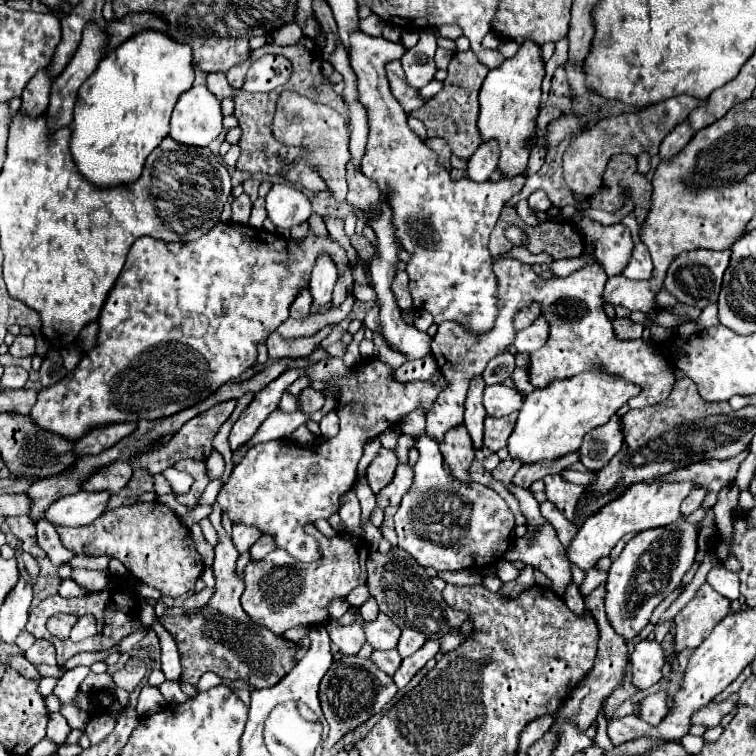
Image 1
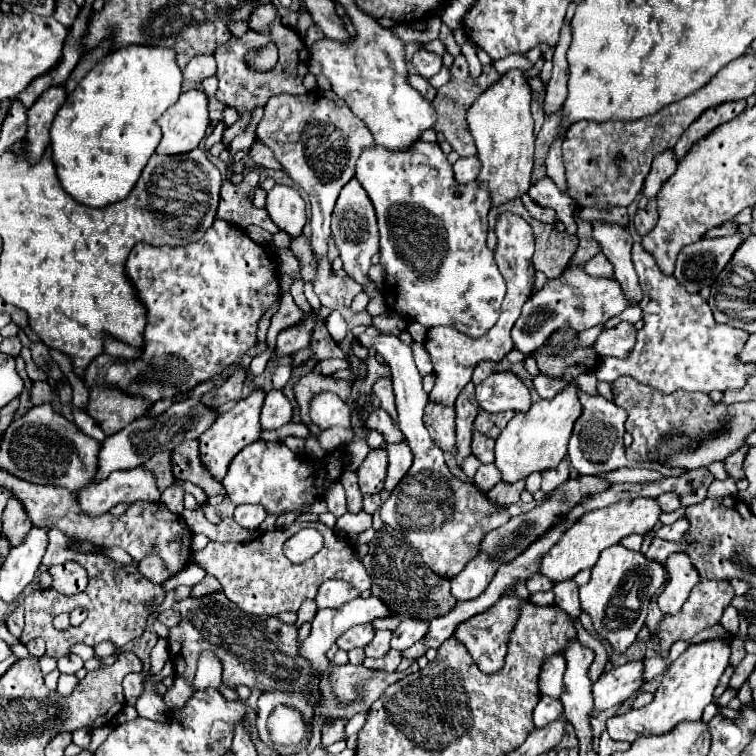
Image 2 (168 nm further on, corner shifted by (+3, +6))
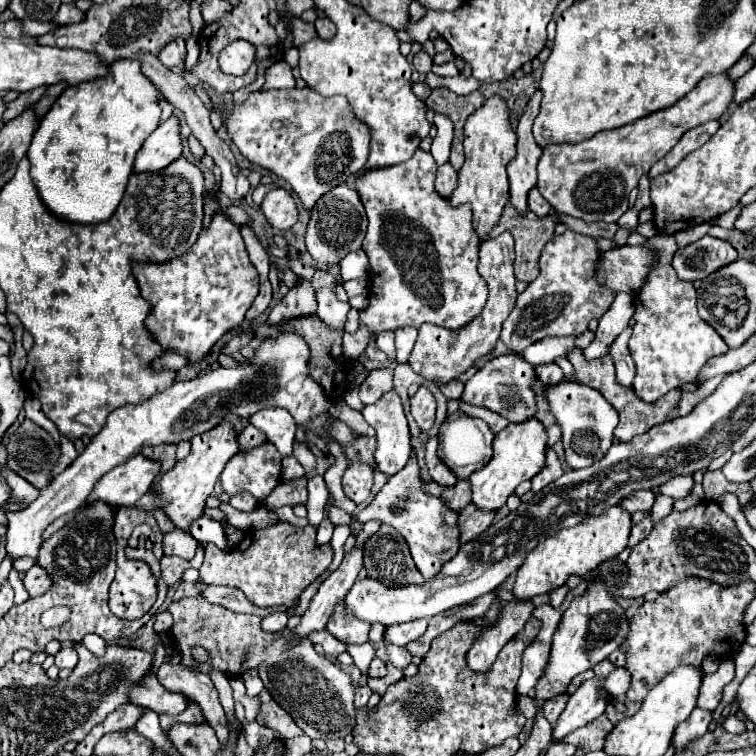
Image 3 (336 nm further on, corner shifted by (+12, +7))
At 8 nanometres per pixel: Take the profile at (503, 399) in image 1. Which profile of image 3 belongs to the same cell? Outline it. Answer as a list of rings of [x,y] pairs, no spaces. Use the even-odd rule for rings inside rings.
[[[502,354],[492,360],[488,360],[468,382],[462,394],[462,400],[472,404],[472,406],[482,406],[488,408],[500,416],[504,416],[512,424],[526,422],[536,416],[536,396],[532,390],[532,384],[536,380],[534,366],[524,360],[522,354]]]

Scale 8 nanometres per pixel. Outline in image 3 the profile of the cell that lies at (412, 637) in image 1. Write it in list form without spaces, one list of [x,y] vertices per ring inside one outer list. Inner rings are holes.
[[[412,620],[412,622],[402,622],[402,624],[392,624],[388,626],[388,640],[396,646],[406,646],[408,642],[420,638],[428,628],[428,620]]]

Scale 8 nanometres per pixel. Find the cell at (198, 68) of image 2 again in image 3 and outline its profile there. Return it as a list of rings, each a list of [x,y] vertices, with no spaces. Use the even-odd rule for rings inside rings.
[[[174,38],[170,44],[166,44],[160,54],[158,54],[158,60],[172,68],[172,66],[178,66],[178,64],[184,64],[184,58],[186,58],[186,46],[184,46],[184,40],[182,38]]]

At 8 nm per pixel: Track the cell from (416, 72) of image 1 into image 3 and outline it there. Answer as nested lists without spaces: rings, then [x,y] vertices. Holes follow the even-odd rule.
[[[420,50],[420,52],[414,56],[412,64],[414,64],[414,70],[418,70],[418,72],[422,72],[422,74],[428,74],[430,68],[432,68],[432,58],[430,58],[426,52]]]

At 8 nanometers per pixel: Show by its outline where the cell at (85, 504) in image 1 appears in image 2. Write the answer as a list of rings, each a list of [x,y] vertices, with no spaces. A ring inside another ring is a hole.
[[[143,467],[127,469],[127,471],[113,471],[107,479],[89,483],[83,489],[77,489],[75,501],[79,509],[89,515],[97,517],[113,509],[117,503],[123,501],[159,501],[161,491],[155,485],[153,473]]]

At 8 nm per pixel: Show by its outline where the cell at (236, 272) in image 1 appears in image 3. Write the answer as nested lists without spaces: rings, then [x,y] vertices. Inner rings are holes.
[[[216,214],[210,228],[200,232],[196,244],[182,258],[168,264],[140,262],[132,270],[142,296],[154,304],[146,326],[166,350],[180,352],[190,362],[202,360],[218,338],[242,324],[260,284],[242,234],[226,214]]]

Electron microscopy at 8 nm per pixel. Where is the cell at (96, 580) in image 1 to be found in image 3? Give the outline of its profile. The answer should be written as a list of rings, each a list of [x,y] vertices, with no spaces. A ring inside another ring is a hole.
[[[34,564],[24,574],[24,588],[28,590],[30,598],[36,598],[36,596],[44,594],[48,590],[48,584],[52,584],[52,580],[48,580],[48,572],[44,572],[38,564]]]

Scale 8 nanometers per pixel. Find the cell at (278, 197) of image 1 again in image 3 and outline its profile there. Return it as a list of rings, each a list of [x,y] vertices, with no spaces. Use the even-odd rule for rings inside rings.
[[[276,188],[266,194],[262,202],[262,212],[266,220],[278,230],[290,230],[298,222],[296,202],[284,188]]]

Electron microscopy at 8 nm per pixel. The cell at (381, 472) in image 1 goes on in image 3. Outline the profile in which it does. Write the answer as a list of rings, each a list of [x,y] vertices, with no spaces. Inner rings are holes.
[[[354,462],[350,468],[346,468],[346,472],[342,476],[342,488],[344,488],[344,494],[352,502],[362,504],[370,496],[372,468],[368,464]]]

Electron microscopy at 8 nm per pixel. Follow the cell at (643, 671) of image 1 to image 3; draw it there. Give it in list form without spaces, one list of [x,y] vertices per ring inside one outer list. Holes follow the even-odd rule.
[[[592,678],[578,686],[578,690],[570,696],[566,710],[560,714],[558,722],[552,726],[552,742],[560,742],[572,730],[586,726],[600,714],[604,714],[608,702],[598,698],[598,688],[604,686],[604,680]]]

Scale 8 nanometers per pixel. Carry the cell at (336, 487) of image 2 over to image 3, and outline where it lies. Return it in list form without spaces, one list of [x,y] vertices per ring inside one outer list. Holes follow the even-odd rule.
[[[314,476],[308,480],[308,524],[310,526],[320,526],[320,522],[324,520],[326,512],[324,512],[324,504],[328,500],[328,488],[324,484],[324,478],[322,476]]]

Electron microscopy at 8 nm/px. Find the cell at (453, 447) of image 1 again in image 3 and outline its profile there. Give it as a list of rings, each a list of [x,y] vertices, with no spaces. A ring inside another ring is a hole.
[[[420,386],[418,392],[410,398],[410,412],[412,412],[412,416],[418,422],[422,432],[428,432],[434,426],[436,400],[426,386]]]

